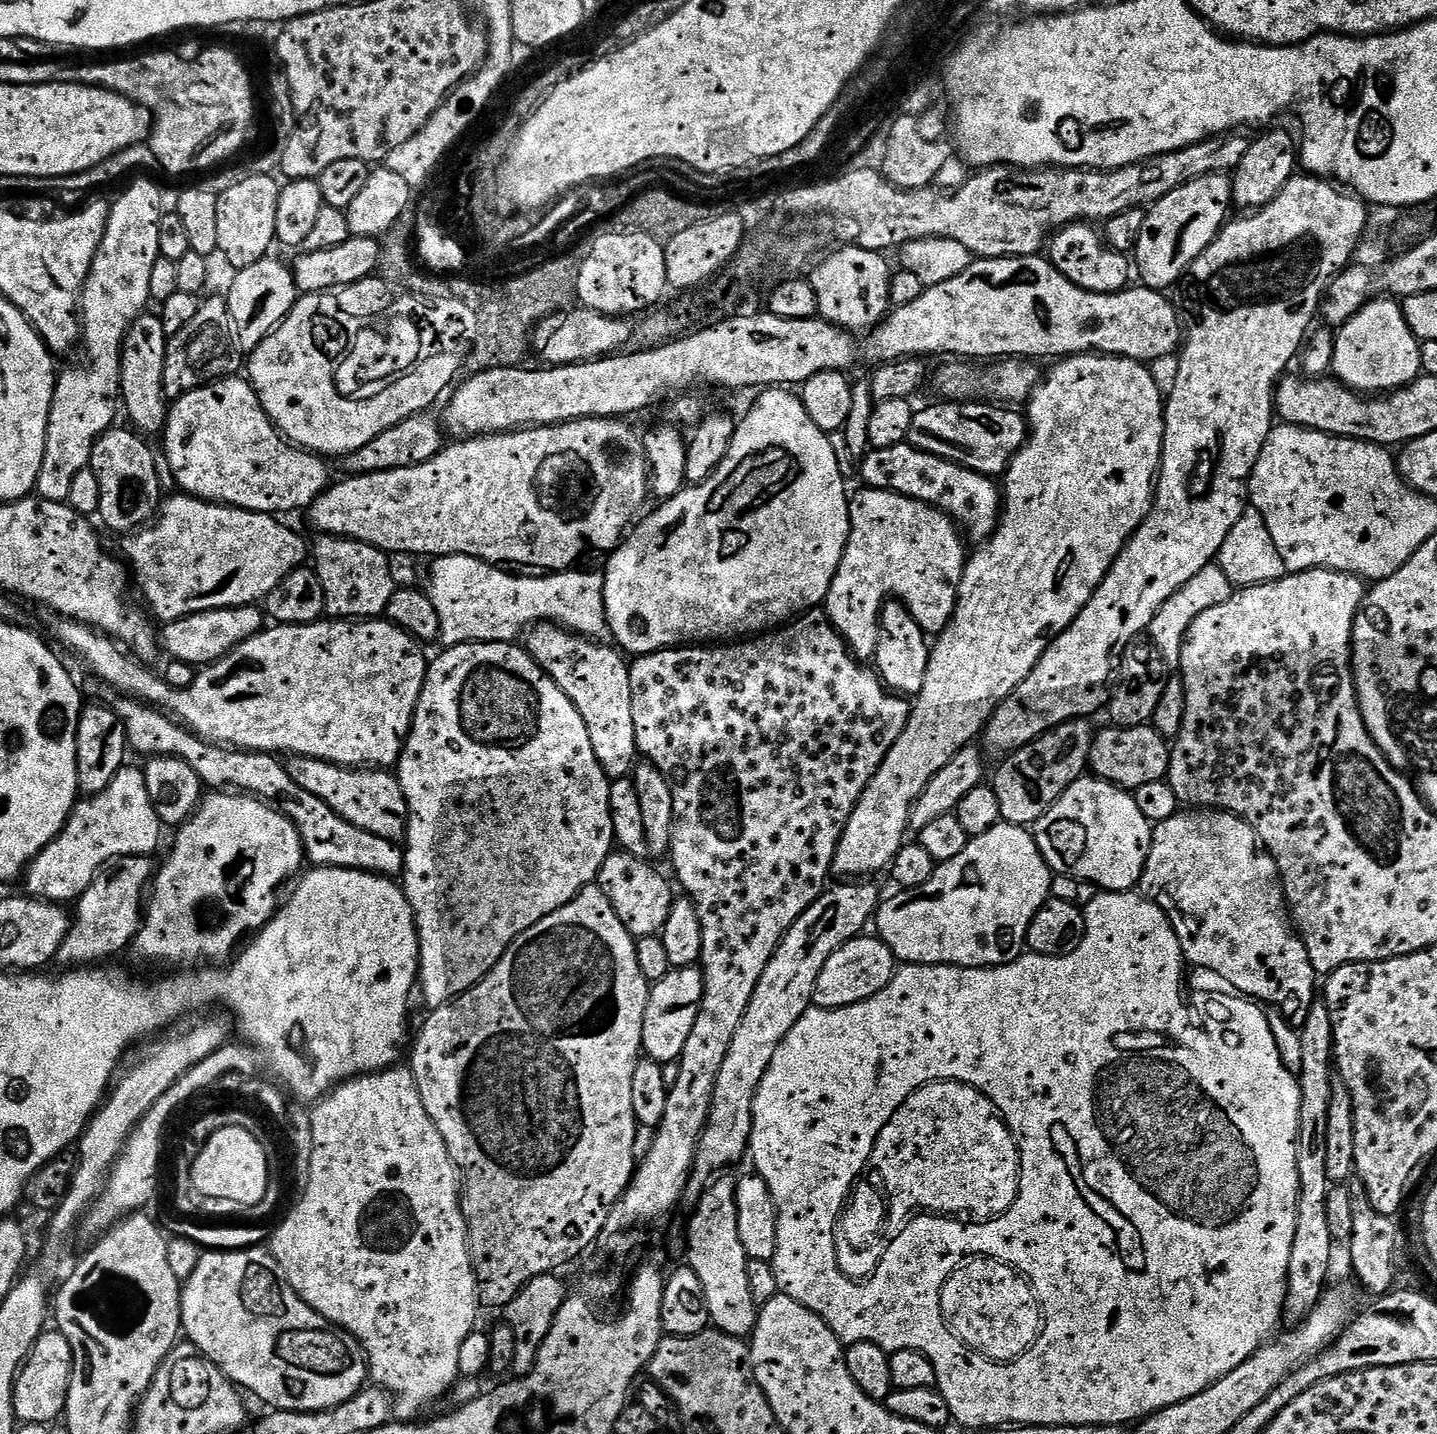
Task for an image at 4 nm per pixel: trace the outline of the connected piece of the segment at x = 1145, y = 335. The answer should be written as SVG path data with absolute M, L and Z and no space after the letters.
M1043 255L1034 256L1003 256L1002 258L983 258L973 259L968 269L962 270L956 277L948 281L942 281L941 284L935 284L932 287L925 287L924 293L915 301L910 302L901 308L893 307L888 315L871 329L870 337L864 344L868 351L868 356L872 362L887 362L890 360L904 360L908 356L917 358L929 358L936 356L939 352L945 352L948 358L980 358L976 356L992 356L988 358L1037 358L1036 356L1056 356L1052 358L1067 358L1077 354L1103 354L1106 356L1125 356L1131 360L1141 362L1153 362L1160 360L1163 356L1168 356L1177 351L1182 344L1182 316L1178 311L1177 305L1167 300L1164 292L1155 292L1153 288L1143 286L1129 286L1123 288L1121 292L1114 294L1098 294L1090 290L1082 290L1074 286L1074 282L1066 279L1058 269L1052 265L1052 261Z

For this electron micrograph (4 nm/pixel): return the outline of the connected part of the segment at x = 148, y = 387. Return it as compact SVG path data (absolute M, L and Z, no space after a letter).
M141 314L134 318L124 335L122 358L120 359L120 396L122 408L132 419L131 427L137 433L163 433L164 421L168 418L169 405L164 394L164 363L170 337L162 330L159 315Z

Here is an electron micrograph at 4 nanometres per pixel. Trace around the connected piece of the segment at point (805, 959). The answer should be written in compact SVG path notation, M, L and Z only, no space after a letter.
M840 882L837 888L829 887L820 893L804 913L792 923L790 930L780 940L779 946L774 950L766 970L762 970L762 978L758 978L758 986L754 986L754 994L750 998L750 1006L746 1006L746 1014L742 1014L742 1022L738 1022L738 1030L734 1030L734 1042L730 1042L730 1050L726 1050L726 1058L722 1068L718 1070L716 1085L712 1091L712 1105L708 1114L708 1121L704 1133L700 1135L700 1144L696 1148L696 1161L692 1166L692 1175L688 1178L686 1189L687 1199L695 1202L699 1200L705 1188L721 1175L723 1168L736 1164L745 1159L749 1151L748 1139L752 1133L752 1107L758 1086L774 1058L780 1043L786 1038L790 1030L813 1007L812 995L814 986L818 982L818 974L822 974L822 966L847 940L855 940L857 936L869 927L870 921L875 917L876 909L882 903L882 895L872 882Z

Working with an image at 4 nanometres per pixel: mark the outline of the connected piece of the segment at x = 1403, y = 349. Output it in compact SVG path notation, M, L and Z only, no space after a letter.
M1395 299L1370 300L1367 306L1358 310L1358 314L1339 325L1335 338L1331 371L1335 379L1349 388L1387 394L1405 388L1421 375L1421 341L1416 339L1410 326L1406 326L1404 309Z

